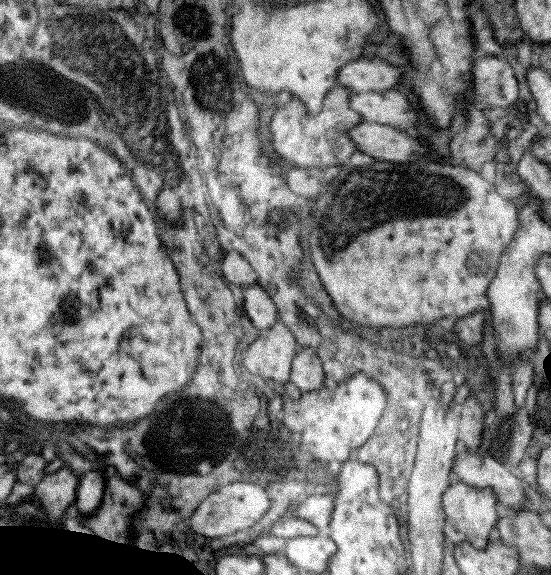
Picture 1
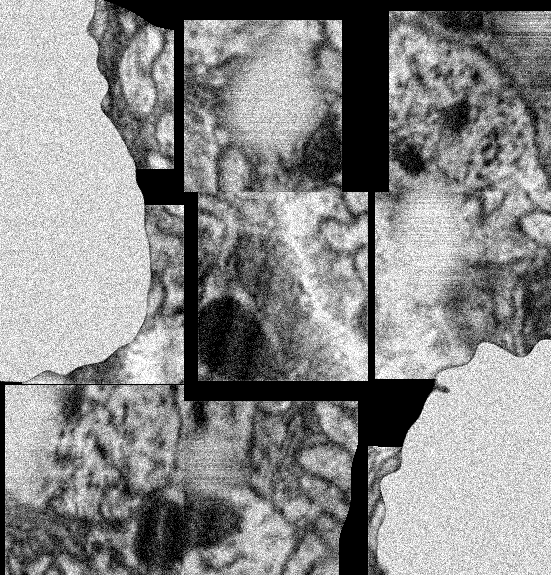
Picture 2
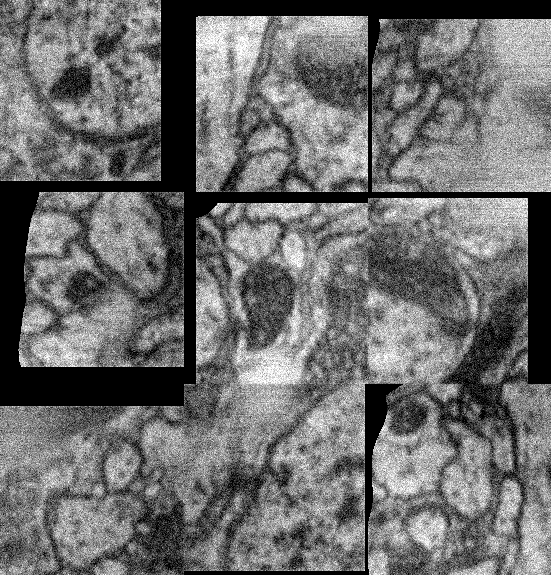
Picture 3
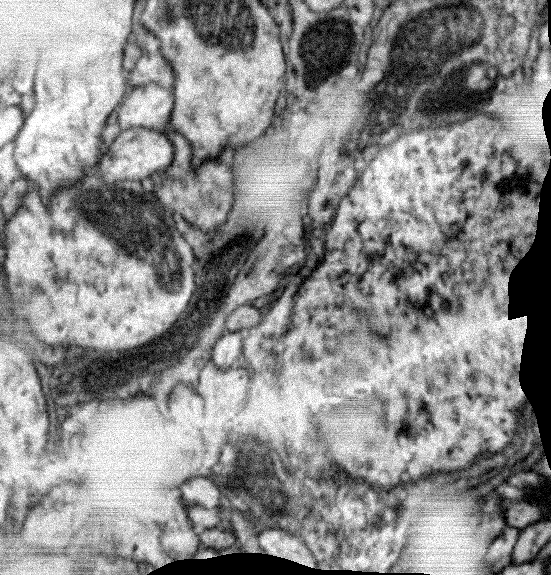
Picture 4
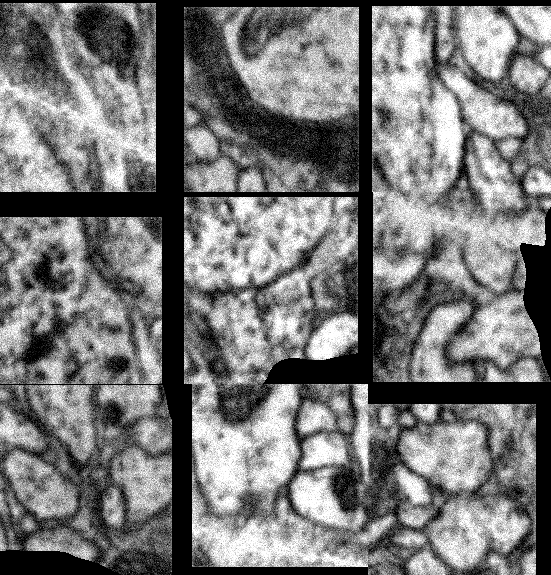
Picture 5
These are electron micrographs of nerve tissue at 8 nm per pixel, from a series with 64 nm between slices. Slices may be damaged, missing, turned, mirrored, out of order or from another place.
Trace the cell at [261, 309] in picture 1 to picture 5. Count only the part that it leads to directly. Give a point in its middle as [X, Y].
[205, 147]

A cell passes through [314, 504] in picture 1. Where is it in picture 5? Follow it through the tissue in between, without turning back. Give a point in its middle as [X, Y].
[407, 515]

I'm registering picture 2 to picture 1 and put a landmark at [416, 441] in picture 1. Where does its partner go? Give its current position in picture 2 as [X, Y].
[210, 180]

